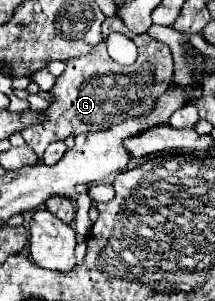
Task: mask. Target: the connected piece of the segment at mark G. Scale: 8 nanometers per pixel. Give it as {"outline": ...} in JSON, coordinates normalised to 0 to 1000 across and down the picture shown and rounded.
{"outline":[[[498,56],[479,70],[479,130],[498,130],[507,110],[526,106],[600,116],[647,156],[647,196],[637,196],[628,236],[600,236],[600,243],[553,236],[544,209],[498,183],[488,136],[433,156],[414,183],[312,203],[312,229],[293,236],[284,256],[265,256],[247,296],[219,302],[228,316],[247,316],[247,329],[209,362],[209,395],[181,409],[126,415],[98,435],[116,475],[144,482],[144,495],[172,515],[200,515],[228,475],[293,468],[321,449],[479,435],[535,409],[572,409],[572,395],[647,389],[702,369],[702,355],[721,349],[721,329],[786,296],[795,256],[805,256],[795,169],[758,143],[684,123],[674,110],[628,116],[605,106],[553,56]]]}

